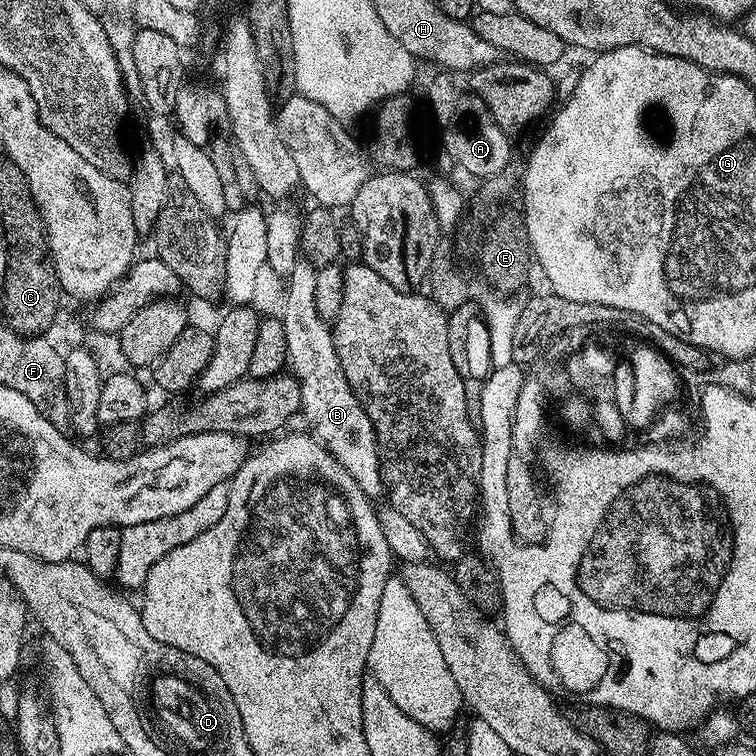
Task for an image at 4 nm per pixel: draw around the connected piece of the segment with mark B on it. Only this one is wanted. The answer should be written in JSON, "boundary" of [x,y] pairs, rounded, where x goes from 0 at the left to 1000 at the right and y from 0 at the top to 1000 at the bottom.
{"boundary":[[[401,341],[393,343],[388,360],[378,366],[381,388],[376,392],[373,422],[378,437],[380,485],[397,508],[397,545],[409,561],[411,575],[448,614],[458,616],[478,648],[489,659],[507,657],[511,647],[503,630],[503,593],[497,589],[495,563],[489,548],[484,548],[479,532],[474,532],[458,505],[458,495],[452,495],[452,479],[447,479],[447,463],[442,463],[435,425],[423,419],[418,403],[417,372],[418,354]]]}

